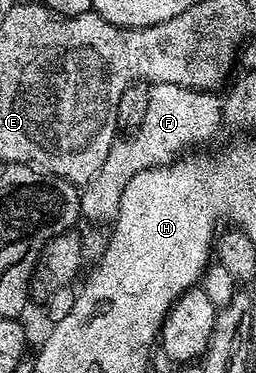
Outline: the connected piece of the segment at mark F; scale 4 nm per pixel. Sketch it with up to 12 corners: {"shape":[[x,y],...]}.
{"shape":[[151,87],[145,121],[116,138],[79,214],[114,224],[125,185],[220,130],[218,94]]}

